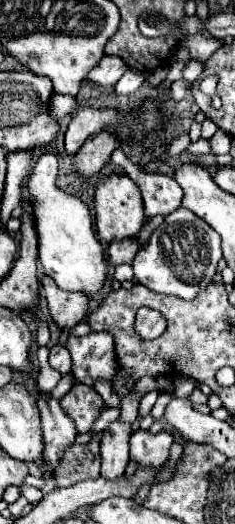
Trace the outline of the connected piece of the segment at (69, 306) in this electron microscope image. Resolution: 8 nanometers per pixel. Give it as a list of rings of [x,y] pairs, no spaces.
[[[51,277],[43,279],[43,287],[45,287],[47,301],[49,301],[49,313],[53,321],[61,328],[59,344],[65,346],[69,331],[85,319],[89,299],[83,293],[67,293],[59,289]]]

